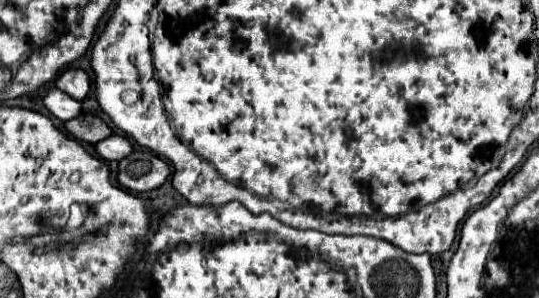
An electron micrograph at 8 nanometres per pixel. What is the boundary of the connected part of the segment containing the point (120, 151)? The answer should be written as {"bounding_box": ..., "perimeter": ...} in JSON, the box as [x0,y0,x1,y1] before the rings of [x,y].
{"bounding_box":[95,135,131,161],"perimeter":[[[109,135],[109,137],[101,139],[101,143],[95,145],[95,151],[105,161],[117,161],[117,159],[125,157],[131,151],[131,145],[121,135]]]}

